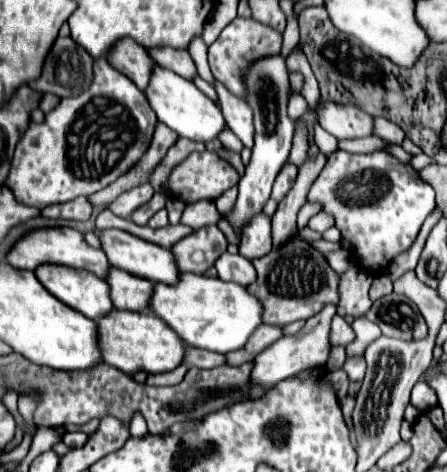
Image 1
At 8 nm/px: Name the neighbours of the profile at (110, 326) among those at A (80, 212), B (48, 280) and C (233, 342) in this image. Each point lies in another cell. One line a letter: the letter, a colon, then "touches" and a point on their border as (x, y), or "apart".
A: apart
B: touches (106, 314)
C: touches (167, 326)

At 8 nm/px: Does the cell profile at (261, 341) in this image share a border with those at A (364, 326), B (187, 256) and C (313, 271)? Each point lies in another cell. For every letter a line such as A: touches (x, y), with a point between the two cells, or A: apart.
A: apart
B: apart
C: touches (273, 324)

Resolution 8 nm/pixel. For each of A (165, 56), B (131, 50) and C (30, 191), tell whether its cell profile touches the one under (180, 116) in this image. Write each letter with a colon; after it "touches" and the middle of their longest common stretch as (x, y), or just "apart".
A: touches (173, 71)
B: touches (149, 77)
C: touches (150, 106)

